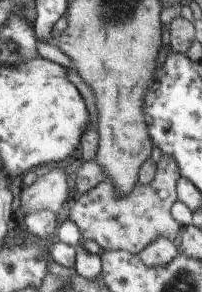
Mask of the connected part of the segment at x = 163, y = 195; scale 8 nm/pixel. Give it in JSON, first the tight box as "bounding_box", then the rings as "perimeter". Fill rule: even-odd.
{"bounding_box":[62,154,181,255],"perimeter":[[[163,154],[157,166],[153,183],[144,185],[139,181],[130,196],[120,196],[114,180],[106,178],[88,194],[74,197],[62,215],[78,226],[82,239],[98,242],[104,251],[126,250],[140,255],[160,236],[178,240],[180,224],[172,216],[172,206],[179,200],[177,187],[181,180],[180,168],[170,154]]]}

